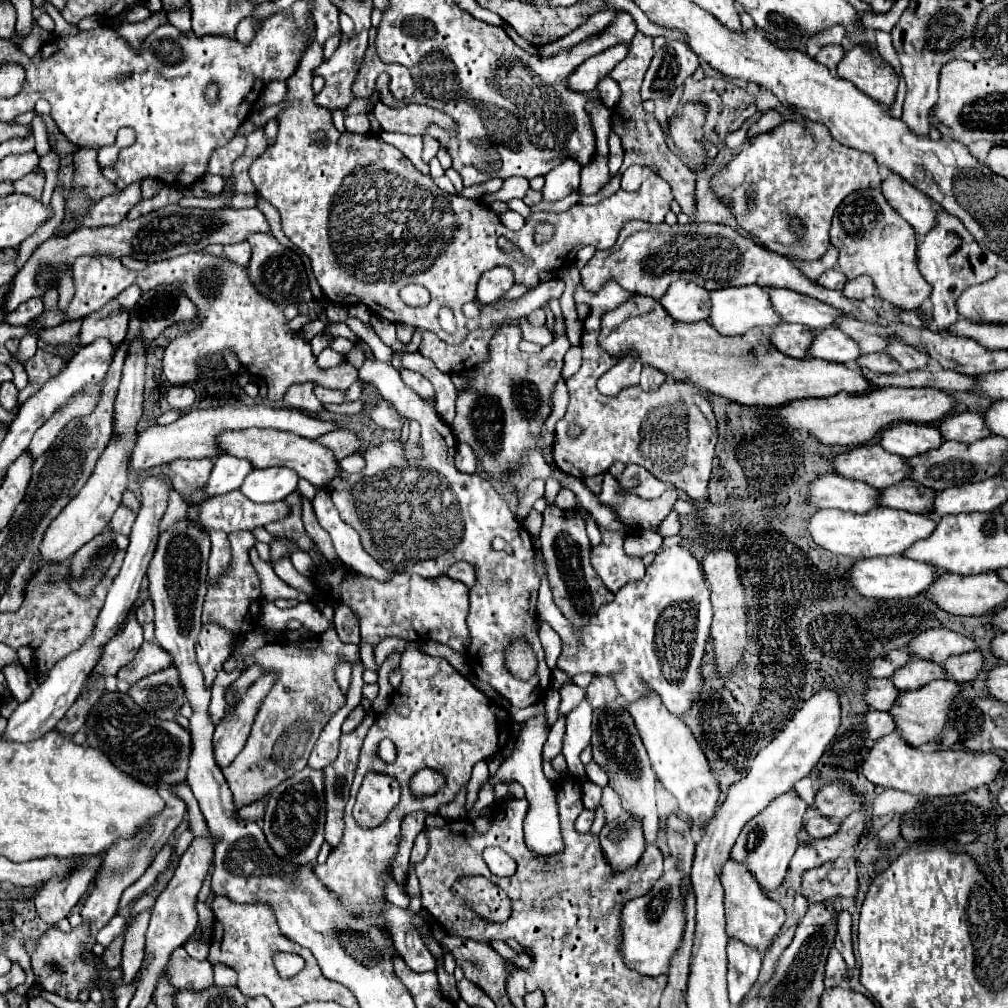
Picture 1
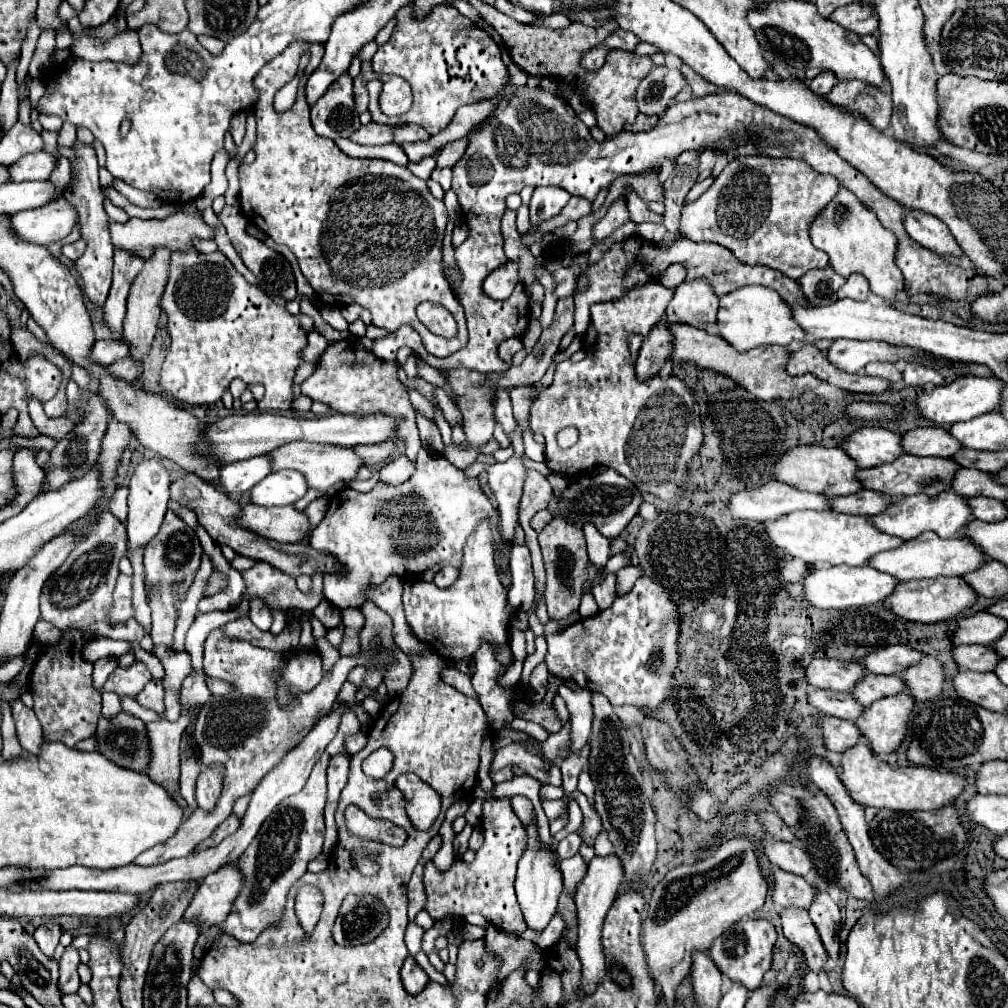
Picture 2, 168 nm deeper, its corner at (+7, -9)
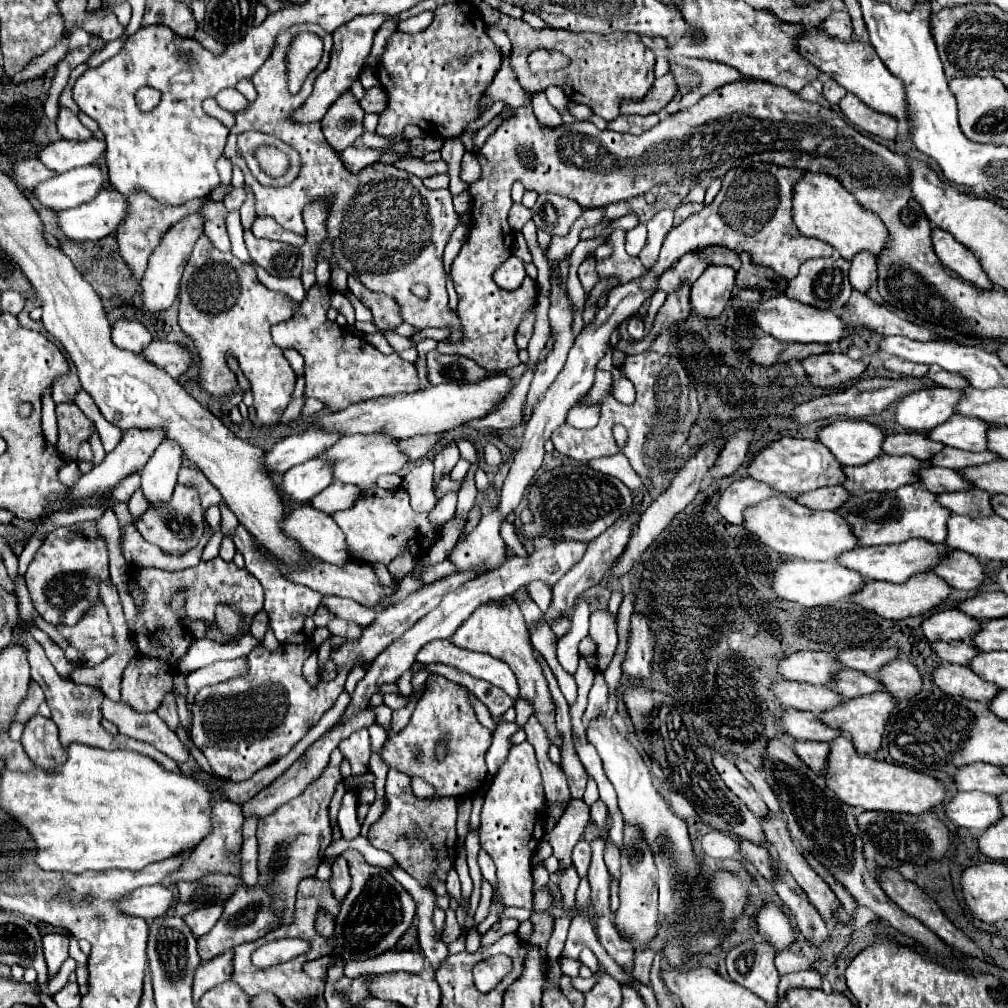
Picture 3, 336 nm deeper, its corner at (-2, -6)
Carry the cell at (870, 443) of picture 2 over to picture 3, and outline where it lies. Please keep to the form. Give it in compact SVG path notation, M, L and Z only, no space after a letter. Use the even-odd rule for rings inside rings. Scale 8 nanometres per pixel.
M832 421L818 433L834 457L842 465L866 465L882 455L882 443L886 439L884 429L868 421Z

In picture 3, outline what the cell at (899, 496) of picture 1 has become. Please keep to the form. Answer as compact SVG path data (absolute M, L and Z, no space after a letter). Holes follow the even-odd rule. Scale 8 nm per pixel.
M842 485L836 487L822 487L804 495L798 495L798 503L804 503L806 507L812 509L828 509L828 511L838 511L848 499L852 497L850 491L846 491Z

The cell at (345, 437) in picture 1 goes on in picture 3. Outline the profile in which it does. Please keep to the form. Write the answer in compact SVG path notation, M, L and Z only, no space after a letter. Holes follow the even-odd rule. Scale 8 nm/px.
M420 435L420 437L400 441L398 447L404 451L404 455L408 455L412 459L420 459L420 457L426 457L434 449L438 439L440 439L440 435Z

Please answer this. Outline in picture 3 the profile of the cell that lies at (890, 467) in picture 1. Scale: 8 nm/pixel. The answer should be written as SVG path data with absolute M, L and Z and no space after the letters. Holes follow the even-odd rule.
M782 437L780 441L766 447L762 453L754 457L754 461L748 467L748 473L752 479L768 483L780 493L806 493L820 487L834 487L844 483L844 469L838 463L838 459L818 441L810 439L794 439L794 437Z

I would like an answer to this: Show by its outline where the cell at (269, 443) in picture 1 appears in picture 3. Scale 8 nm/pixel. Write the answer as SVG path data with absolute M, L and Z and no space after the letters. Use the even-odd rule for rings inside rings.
M346 435L318 457L332 465L336 481L358 485L362 491L372 487L378 475L398 473L408 463L408 457L396 447L396 439L388 439L386 435Z

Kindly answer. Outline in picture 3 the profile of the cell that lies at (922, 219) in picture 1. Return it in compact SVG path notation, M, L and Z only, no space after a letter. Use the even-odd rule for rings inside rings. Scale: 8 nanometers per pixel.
M932 227L932 243L934 243L934 251L940 257L940 261L948 269L956 271L962 279L974 283L980 289L994 287L986 279L986 275L984 275L978 259L974 257L974 253L968 247L964 247L960 241L956 241L948 231L944 231L940 227Z

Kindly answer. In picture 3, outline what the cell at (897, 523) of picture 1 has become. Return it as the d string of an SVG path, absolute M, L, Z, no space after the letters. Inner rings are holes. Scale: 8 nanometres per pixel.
M784 495L772 497L744 511L742 525L750 533L758 535L764 545L772 547L774 551L790 559L794 557L794 559L804 559L804 561L834 561L836 557L840 557L840 553L852 551L860 543L850 523L840 513L808 509L806 505L800 505L794 499L788 499Z

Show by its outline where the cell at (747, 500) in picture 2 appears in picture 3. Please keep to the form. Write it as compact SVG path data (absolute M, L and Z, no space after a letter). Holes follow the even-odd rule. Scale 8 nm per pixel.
M746 477L742 481L734 481L726 487L726 491L722 493L720 501L718 501L718 511L722 513L722 517L732 523L732 525L742 525L742 513L756 505L762 503L770 497L782 495L780 491L772 491L770 485L760 483L752 477Z

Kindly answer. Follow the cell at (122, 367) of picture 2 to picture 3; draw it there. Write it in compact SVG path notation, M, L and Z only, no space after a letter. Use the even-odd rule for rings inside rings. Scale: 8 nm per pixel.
M152 341L142 351L142 357L148 363L164 369L174 379L178 375L182 375L192 363L192 357L190 357L190 353L184 347L180 347L176 343L166 343L166 341Z

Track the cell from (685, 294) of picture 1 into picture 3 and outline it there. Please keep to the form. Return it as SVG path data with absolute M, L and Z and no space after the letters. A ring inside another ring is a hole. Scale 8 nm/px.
M710 265L698 277L698 281L690 289L690 305L698 317L718 317L734 289L734 275L732 267L724 265Z

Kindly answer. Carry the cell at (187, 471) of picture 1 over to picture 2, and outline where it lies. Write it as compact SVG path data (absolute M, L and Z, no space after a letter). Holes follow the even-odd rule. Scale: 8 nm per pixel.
M185 474L183 478L175 480L171 484L171 498L181 502L183 506L191 508L197 518L199 524L205 526L205 530L209 532L209 536L217 542L217 544L225 544L229 548L233 548L239 556L247 556L253 558L257 562L267 562L273 568L277 568L279 572L297 578L297 576L315 576L315 574L337 574L343 576L339 562L331 556L331 554L323 554L313 550L307 544L281 544L281 542L273 542L269 538L261 538L259 534L251 534L251 530L243 530L243 526L231 526L231 518L235 518L235 514L239 514L239 504L235 500L231 500L227 494L223 494L223 490L219 490L217 486L197 478L195 474Z

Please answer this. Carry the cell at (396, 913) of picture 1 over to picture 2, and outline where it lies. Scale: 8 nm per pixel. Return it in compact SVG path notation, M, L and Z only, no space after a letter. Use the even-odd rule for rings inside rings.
M407 956L405 964L401 968L401 982L403 982L403 988L407 990L407 994L411 994L411 996L423 992L423 988L429 982L427 974L417 966L417 962L413 960L413 956Z

